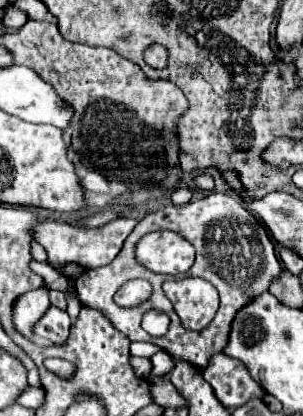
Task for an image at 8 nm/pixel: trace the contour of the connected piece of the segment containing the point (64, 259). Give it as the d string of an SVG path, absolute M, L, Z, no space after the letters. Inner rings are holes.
M121 217L121 219L115 219L113 223L107 223L99 229L87 231L87 229L75 229L73 225L67 225L67 223L47 221L47 223L39 225L35 239L45 247L47 255L51 259L51 267L55 267L55 269L59 269L63 263L69 263L69 261L81 265L83 269L97 269L97 267L111 263L117 257L117 253L123 247L125 237L133 231L135 225L137 225L135 219Z

